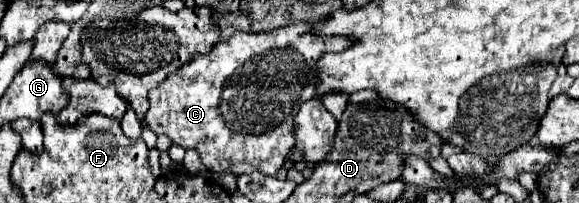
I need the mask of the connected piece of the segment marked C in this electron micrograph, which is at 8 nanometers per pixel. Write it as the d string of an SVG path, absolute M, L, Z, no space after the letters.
M296 23L290 27L278 27L274 31L236 31L228 39L216 43L210 53L196 55L186 67L168 75L162 85L148 93L150 109L146 121L150 129L166 133L172 143L184 149L196 149L202 163L212 173L266 173L276 175L284 165L288 151L294 147L294 115L304 101L316 97L318 89L318 61L326 53L340 53L354 43L352 37L316 35L310 23Z

